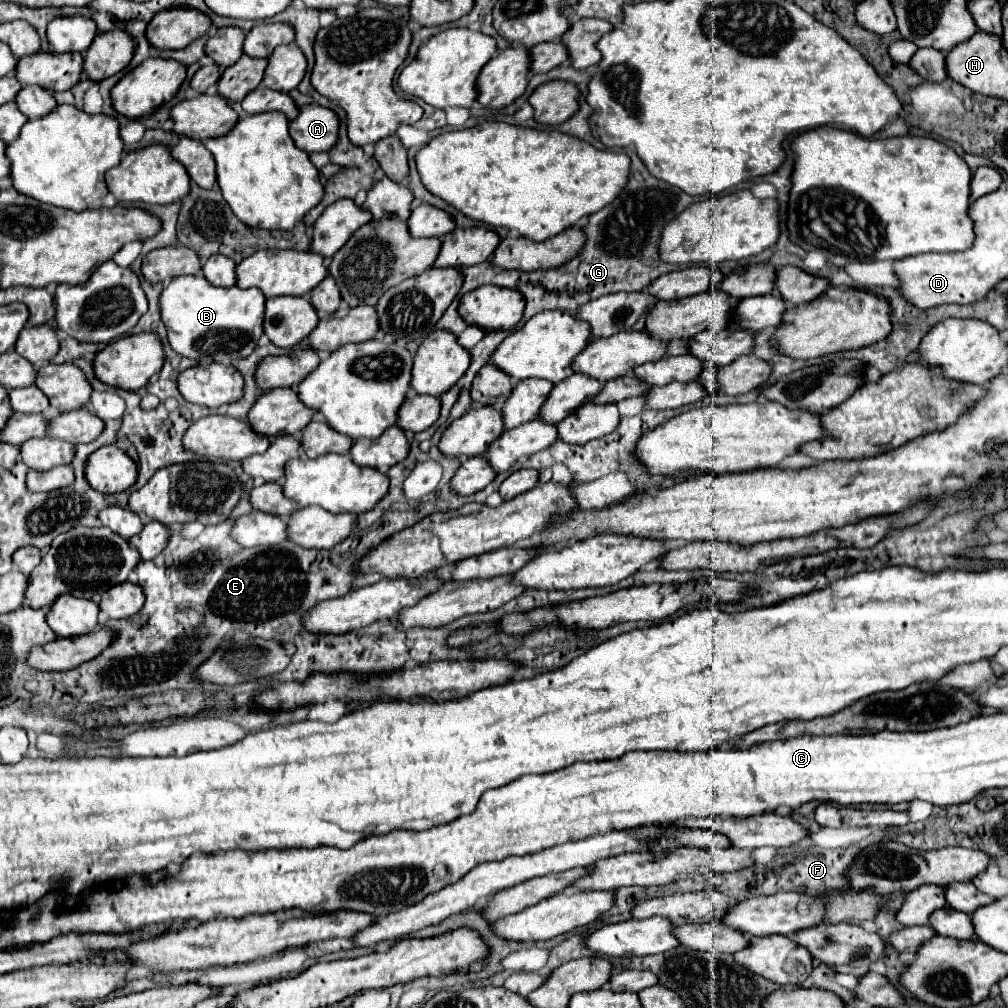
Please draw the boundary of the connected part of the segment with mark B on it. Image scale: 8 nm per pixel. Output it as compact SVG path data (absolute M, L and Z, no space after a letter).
M177 276L175 280L171 280L165 290L161 292L161 320L169 332L169 342L171 348L175 352L179 352L181 356L187 358L207 358L211 356L217 362L225 362L229 364L231 360L237 358L245 358L249 356L259 338L263 336L263 318L265 318L265 294L259 288L239 288L239 286L231 286L231 288L217 288L213 286L209 280L205 280L205 276Z

